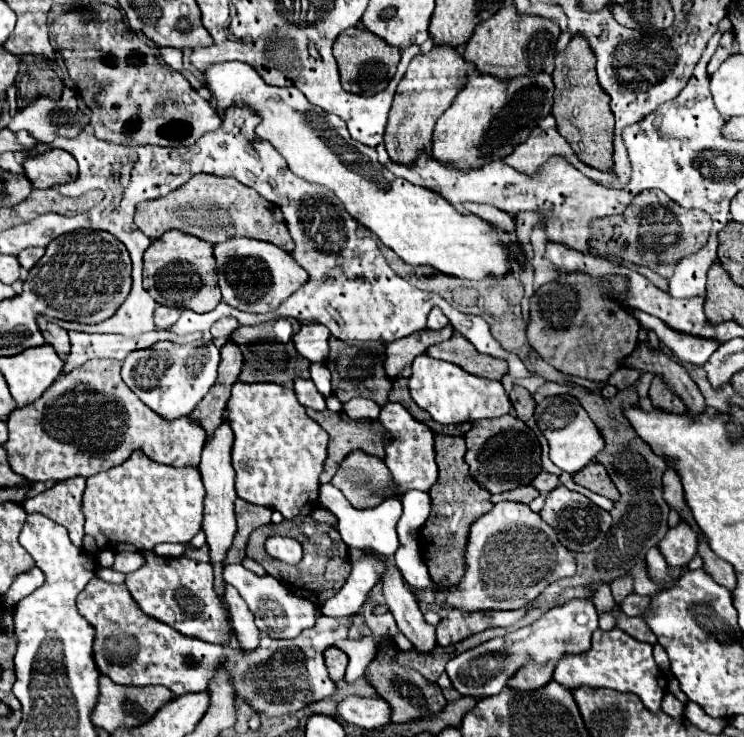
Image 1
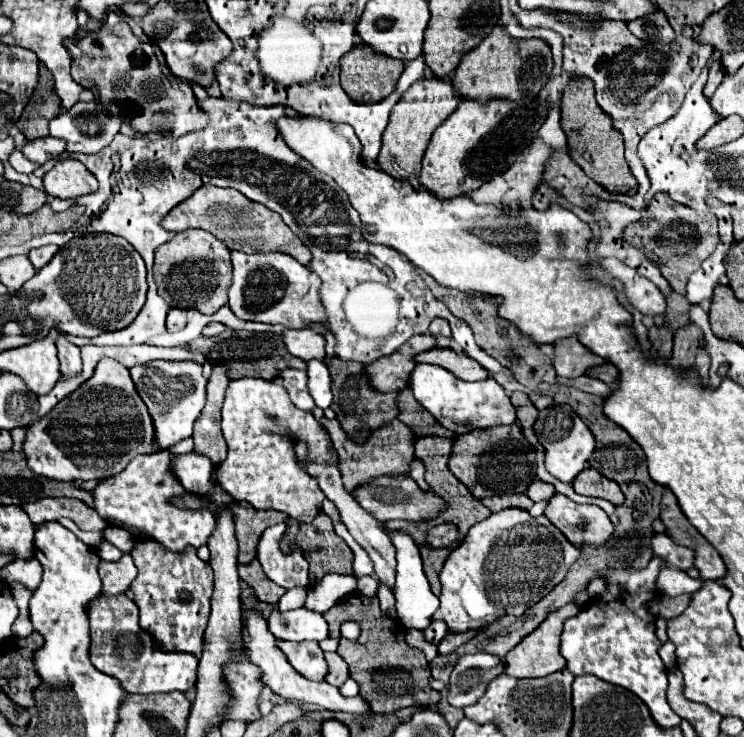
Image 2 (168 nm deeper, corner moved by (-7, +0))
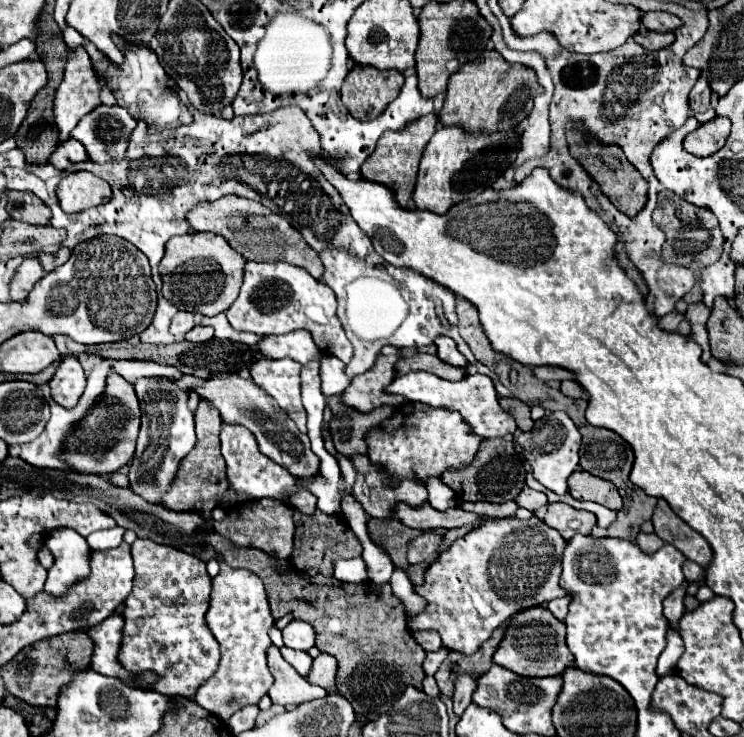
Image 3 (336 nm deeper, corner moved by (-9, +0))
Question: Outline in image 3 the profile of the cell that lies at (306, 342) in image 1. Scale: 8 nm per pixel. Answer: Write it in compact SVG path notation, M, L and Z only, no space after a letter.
M298 329L286 335L268 335L264 337L258 347L262 349L262 353L270 359L282 359L282 357L290 357L298 363L306 363L312 359L320 359L322 353L318 349L318 345L314 343L314 339L310 337L308 331Z

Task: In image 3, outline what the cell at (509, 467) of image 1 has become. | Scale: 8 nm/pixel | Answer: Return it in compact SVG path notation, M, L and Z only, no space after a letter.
M506 435L500 439L484 439L470 465L462 469L454 469L454 471L444 471L440 479L462 501L504 503L504 501L518 497L518 493L526 485L524 477L526 477L526 467L524 467L522 455L514 447L514 435Z

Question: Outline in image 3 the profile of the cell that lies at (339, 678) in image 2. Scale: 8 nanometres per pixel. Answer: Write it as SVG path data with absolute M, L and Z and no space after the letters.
M320 653L314 659L314 667L308 675L308 681L324 687L328 693L334 693L336 691L336 671L338 671L338 661L328 653Z

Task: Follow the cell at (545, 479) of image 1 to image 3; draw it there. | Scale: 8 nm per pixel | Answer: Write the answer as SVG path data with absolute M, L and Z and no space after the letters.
M524 487L522 493L516 497L516 503L518 503L520 507L526 507L526 509L530 509L530 511L536 511L536 509L548 505L548 497L546 497L546 493L542 493L542 491L534 491L534 489L530 489L530 487Z

